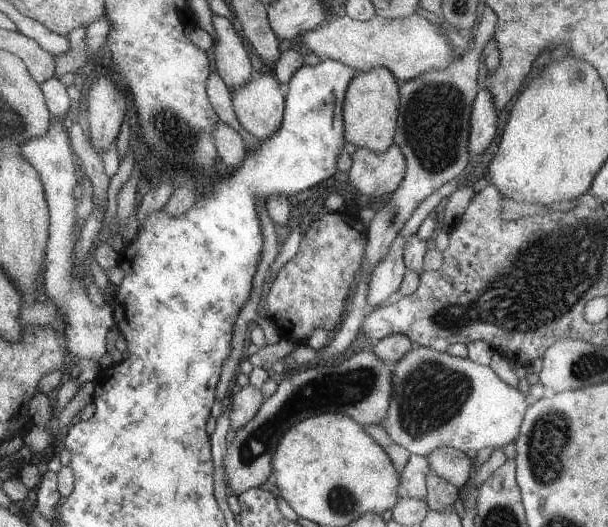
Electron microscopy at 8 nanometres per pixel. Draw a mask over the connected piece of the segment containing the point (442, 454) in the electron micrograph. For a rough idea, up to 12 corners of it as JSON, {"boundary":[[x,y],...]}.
{"boundary":[[452,447],[424,456],[438,478],[456,489],[468,484],[471,460]]}

